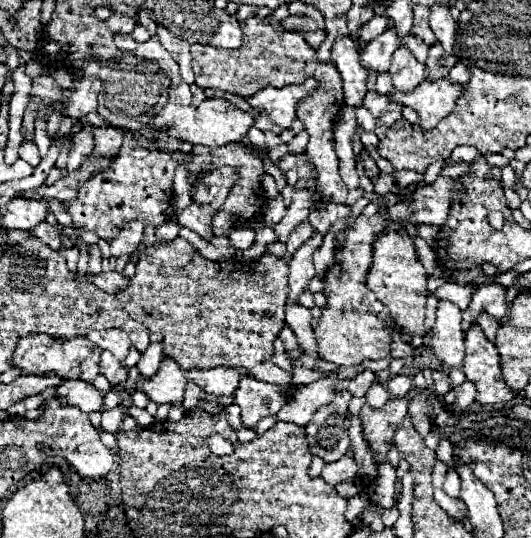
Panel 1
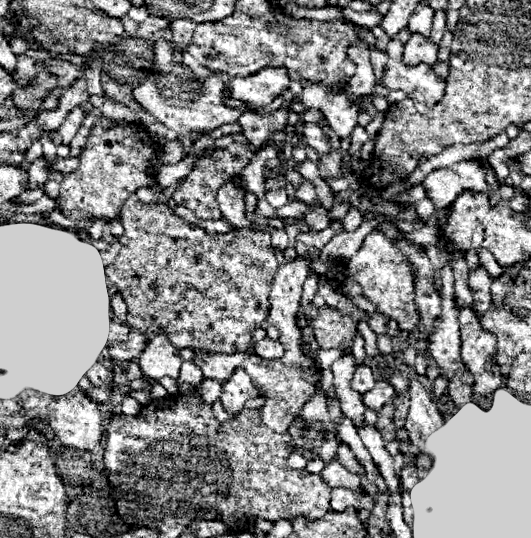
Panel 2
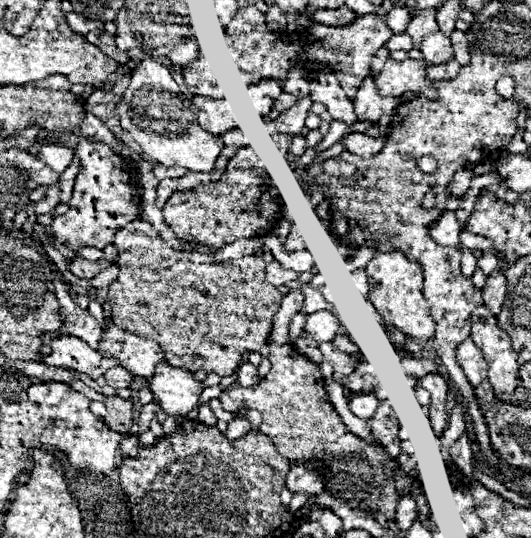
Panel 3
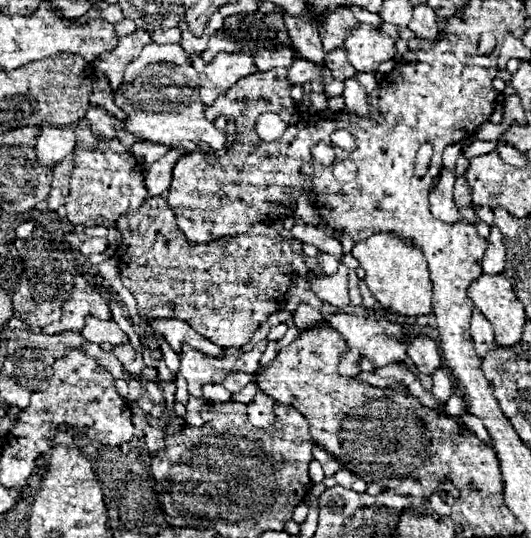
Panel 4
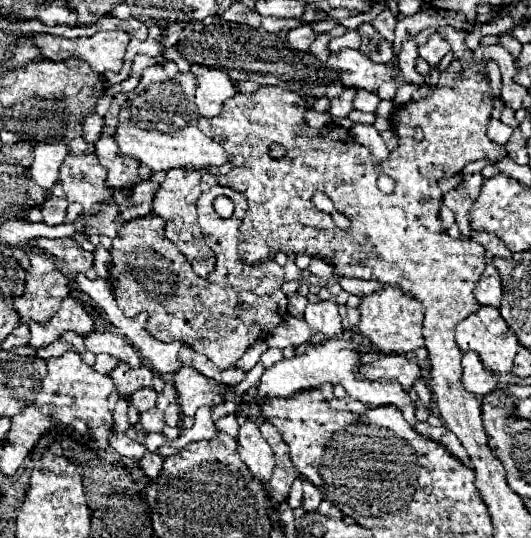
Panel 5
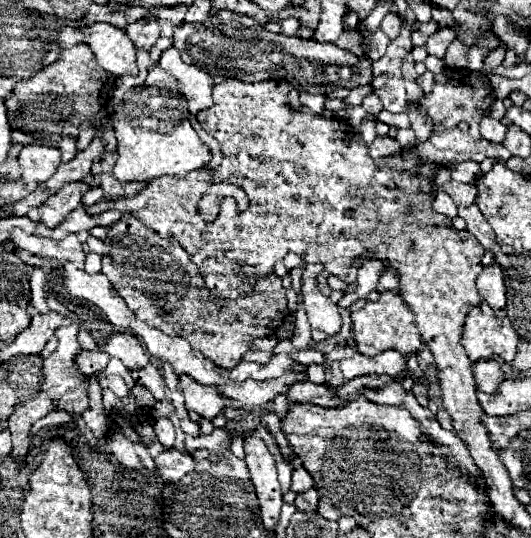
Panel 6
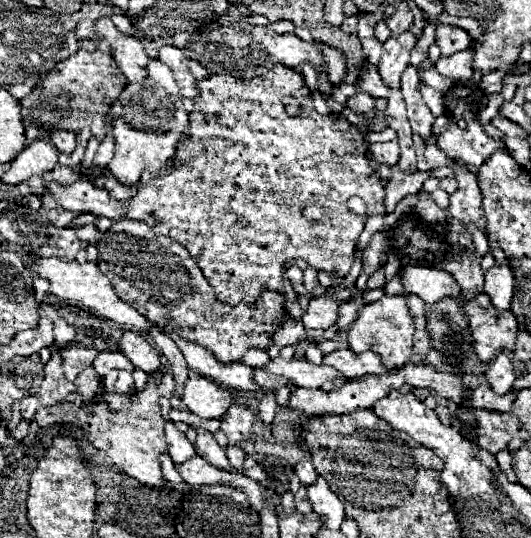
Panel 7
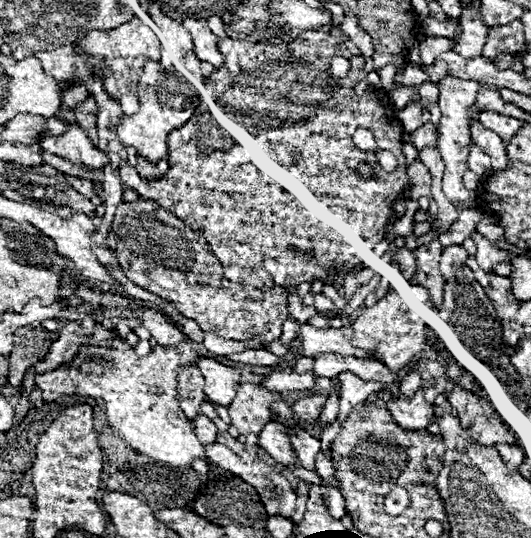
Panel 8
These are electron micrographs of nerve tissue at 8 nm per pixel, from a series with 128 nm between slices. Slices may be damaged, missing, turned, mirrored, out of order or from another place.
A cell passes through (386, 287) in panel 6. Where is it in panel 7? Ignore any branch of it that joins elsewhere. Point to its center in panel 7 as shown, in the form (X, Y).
(427, 282)

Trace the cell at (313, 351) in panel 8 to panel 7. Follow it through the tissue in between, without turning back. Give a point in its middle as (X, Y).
(351, 366)

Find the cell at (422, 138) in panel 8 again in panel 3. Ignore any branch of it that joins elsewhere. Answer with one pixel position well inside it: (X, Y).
(370, 107)

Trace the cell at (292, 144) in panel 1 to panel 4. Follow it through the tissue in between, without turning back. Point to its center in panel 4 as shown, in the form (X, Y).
(304, 34)

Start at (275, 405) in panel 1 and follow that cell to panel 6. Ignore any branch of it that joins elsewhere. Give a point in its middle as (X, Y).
(262, 465)

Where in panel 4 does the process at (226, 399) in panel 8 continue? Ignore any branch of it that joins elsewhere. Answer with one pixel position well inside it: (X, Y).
(198, 370)

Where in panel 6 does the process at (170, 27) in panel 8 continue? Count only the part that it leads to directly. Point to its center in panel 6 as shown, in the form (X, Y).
(114, 52)

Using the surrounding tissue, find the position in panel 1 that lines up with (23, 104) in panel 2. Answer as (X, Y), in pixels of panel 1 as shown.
(24, 133)

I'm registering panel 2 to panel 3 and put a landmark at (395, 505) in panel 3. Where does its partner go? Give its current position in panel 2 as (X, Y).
(389, 487)

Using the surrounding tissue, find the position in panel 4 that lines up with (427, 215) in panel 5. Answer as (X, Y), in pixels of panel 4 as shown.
(427, 182)

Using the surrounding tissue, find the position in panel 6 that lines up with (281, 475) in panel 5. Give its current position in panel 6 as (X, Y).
(281, 475)

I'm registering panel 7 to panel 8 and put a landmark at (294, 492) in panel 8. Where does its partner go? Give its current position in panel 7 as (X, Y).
(291, 509)

